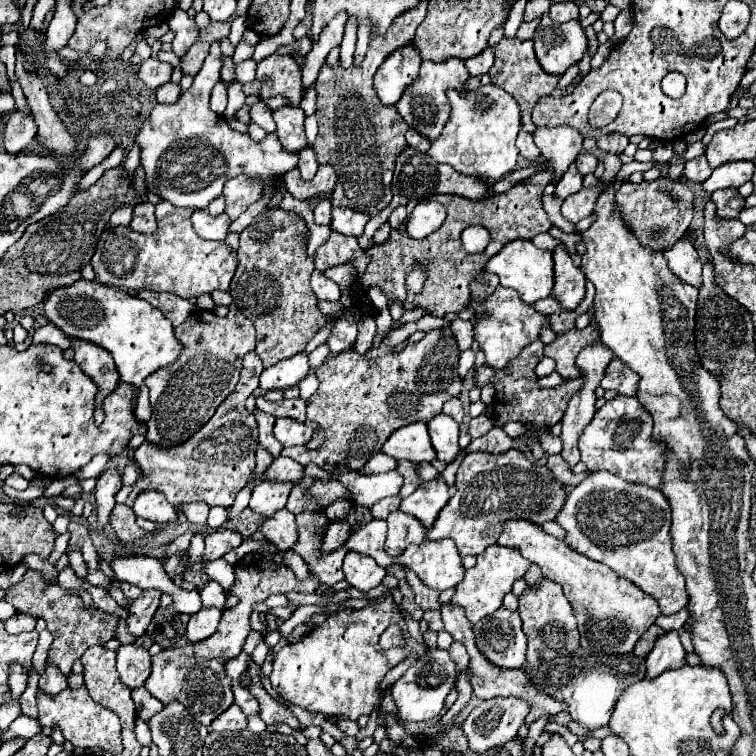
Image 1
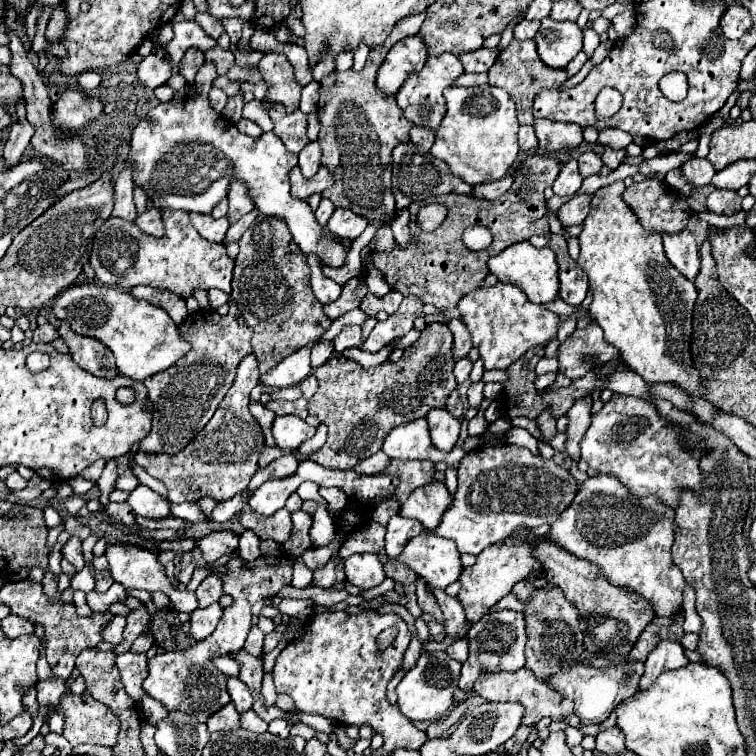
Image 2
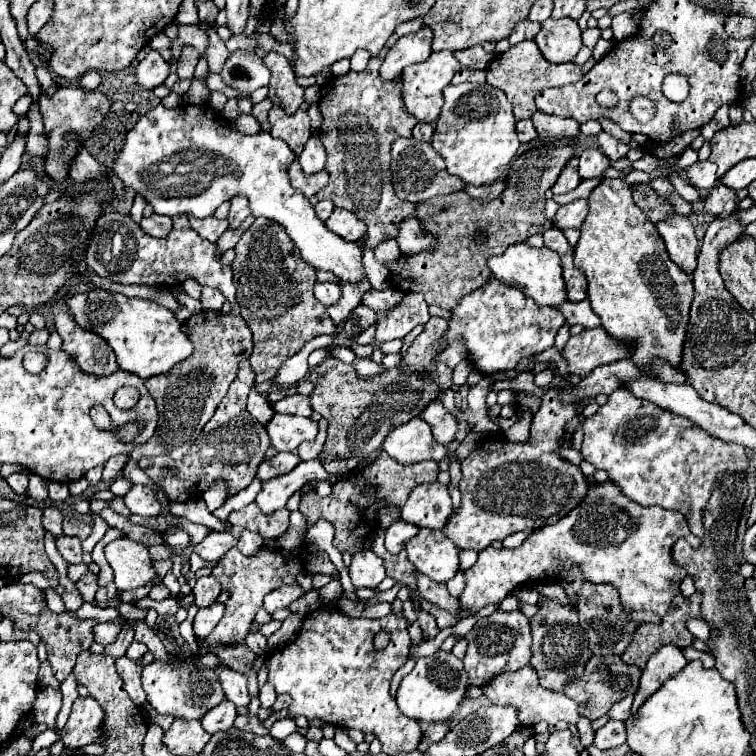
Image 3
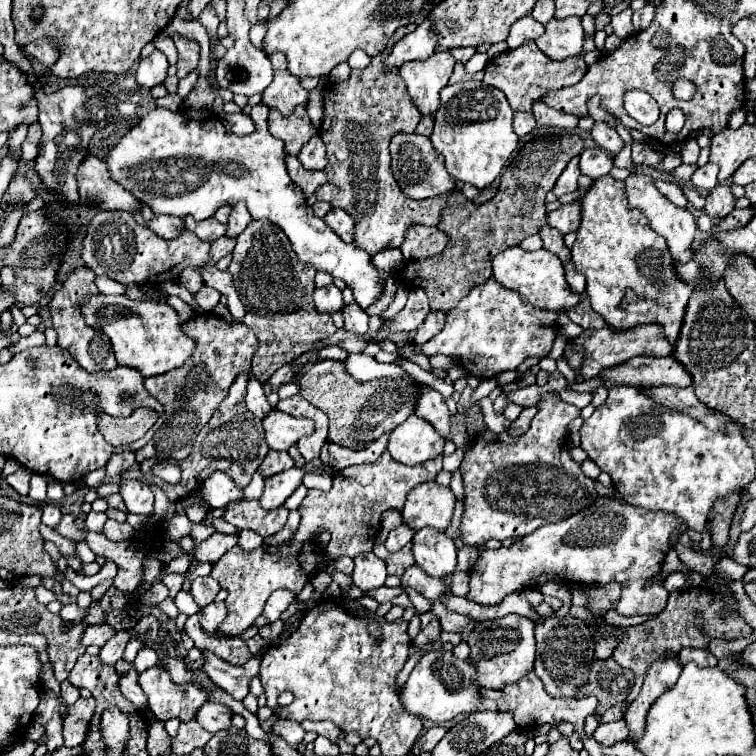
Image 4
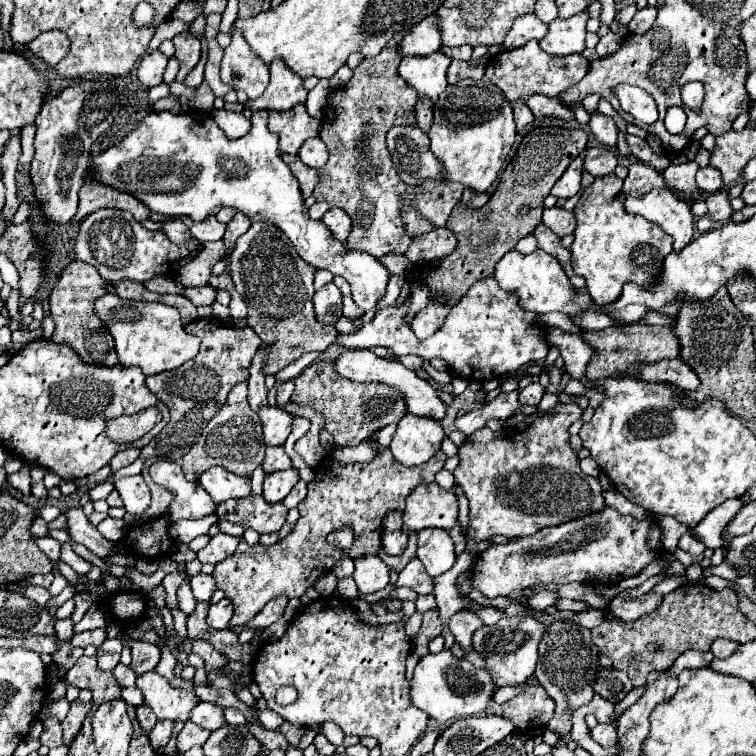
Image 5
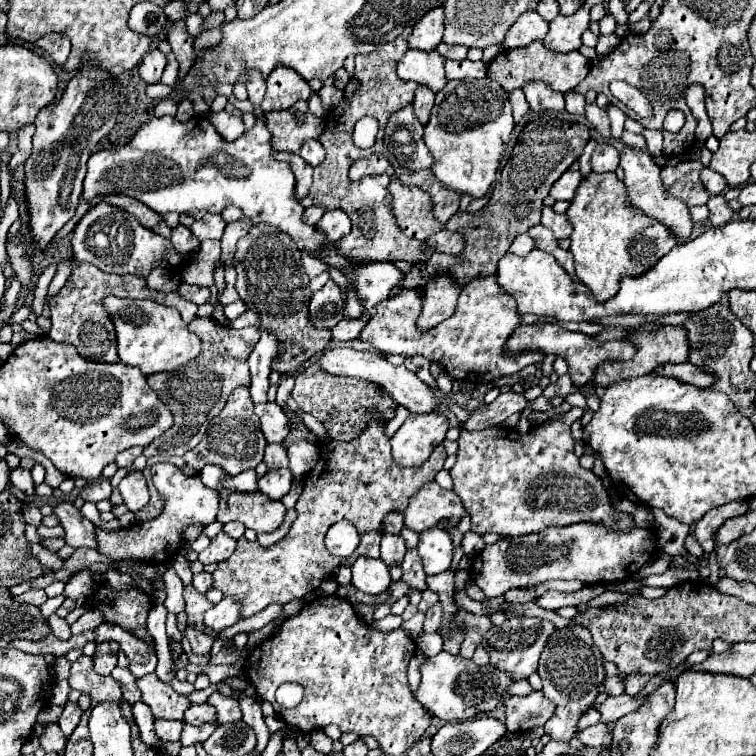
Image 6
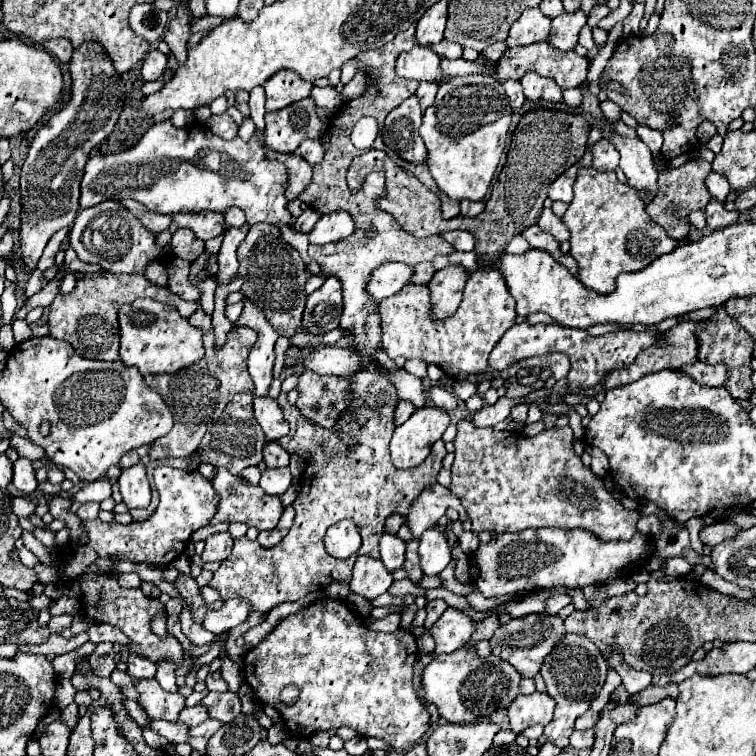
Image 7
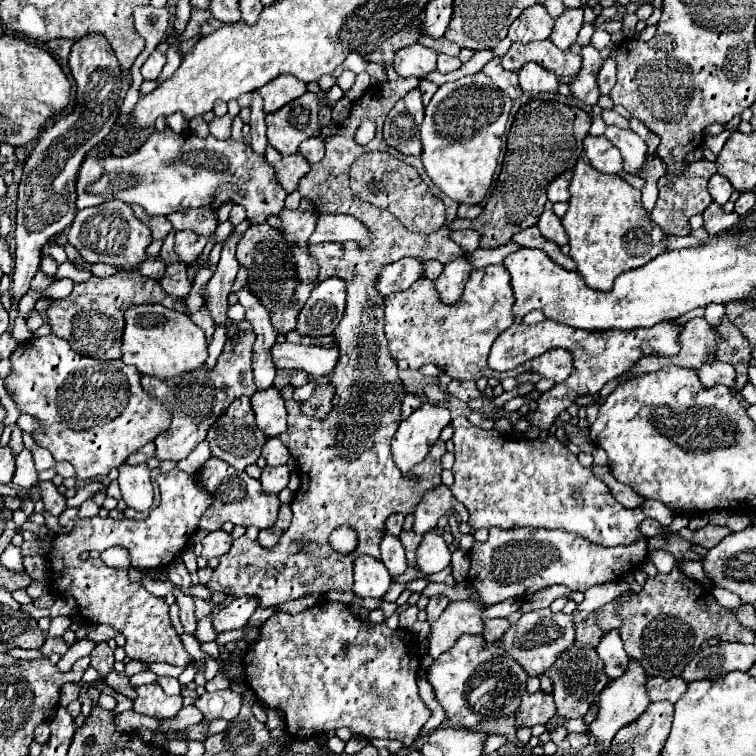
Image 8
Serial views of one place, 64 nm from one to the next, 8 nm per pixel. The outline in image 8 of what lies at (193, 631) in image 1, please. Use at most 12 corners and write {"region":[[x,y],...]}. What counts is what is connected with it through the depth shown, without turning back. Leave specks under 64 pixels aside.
{"region":[[236,598],[216,618],[216,632],[240,630],[258,608],[256,598]]}

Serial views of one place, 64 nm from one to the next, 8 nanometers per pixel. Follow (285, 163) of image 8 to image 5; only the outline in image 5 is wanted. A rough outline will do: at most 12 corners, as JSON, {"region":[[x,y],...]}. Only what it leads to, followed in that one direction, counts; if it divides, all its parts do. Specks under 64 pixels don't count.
{"region":[[284,154],[292,174],[300,182],[302,198],[308,198],[318,182],[314,168],[298,156]]}

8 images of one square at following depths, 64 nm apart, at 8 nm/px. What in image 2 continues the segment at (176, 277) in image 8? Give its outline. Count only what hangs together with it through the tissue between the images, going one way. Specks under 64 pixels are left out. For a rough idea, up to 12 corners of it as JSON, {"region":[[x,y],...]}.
{"region":[[208,290],[210,308],[218,310],[230,300],[222,290]]}

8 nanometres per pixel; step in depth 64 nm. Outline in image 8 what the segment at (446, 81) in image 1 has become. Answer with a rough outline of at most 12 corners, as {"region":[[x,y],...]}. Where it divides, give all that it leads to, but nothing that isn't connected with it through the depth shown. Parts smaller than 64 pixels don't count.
{"region":[[420,42],[400,48],[392,68],[400,76],[436,70],[436,50]]}

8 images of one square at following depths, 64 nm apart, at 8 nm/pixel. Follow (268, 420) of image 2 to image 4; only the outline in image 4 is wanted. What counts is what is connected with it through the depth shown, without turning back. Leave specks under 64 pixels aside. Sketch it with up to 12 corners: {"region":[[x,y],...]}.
{"region":[[254,374],[248,382],[246,408],[264,418],[272,406]]}

